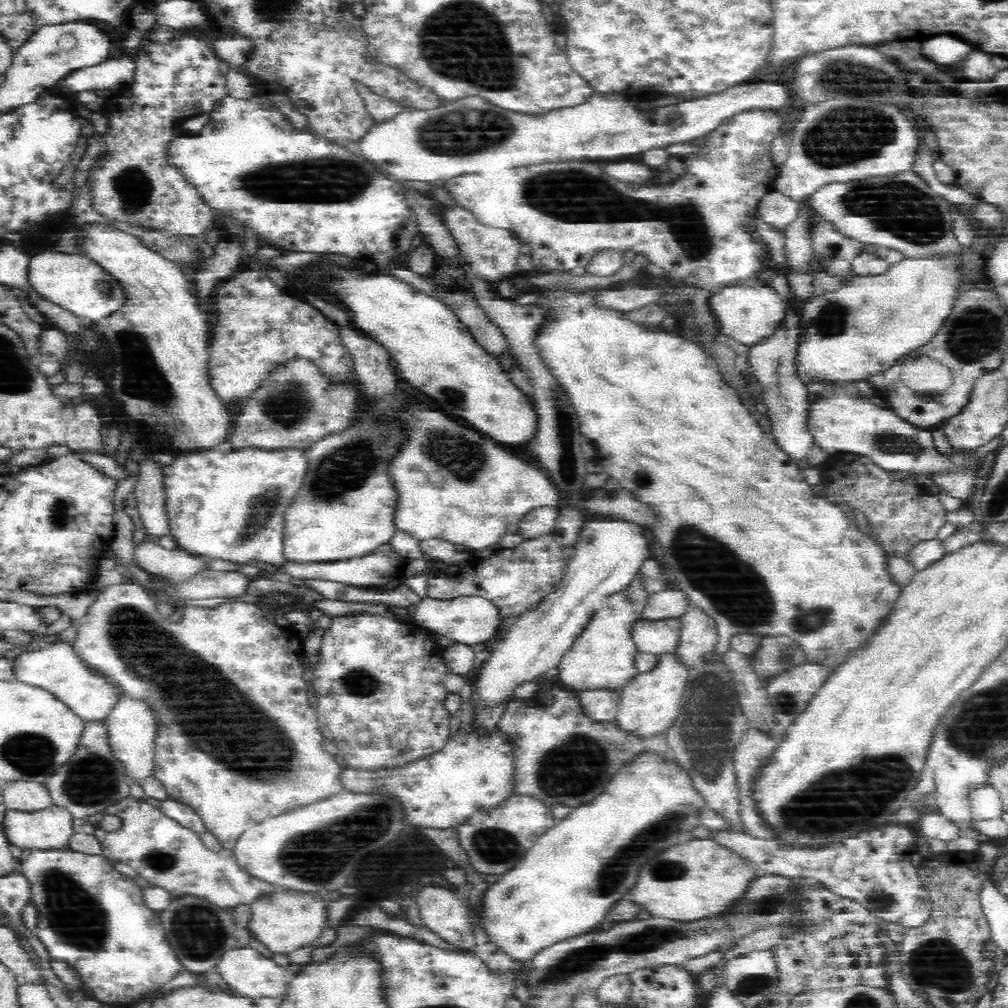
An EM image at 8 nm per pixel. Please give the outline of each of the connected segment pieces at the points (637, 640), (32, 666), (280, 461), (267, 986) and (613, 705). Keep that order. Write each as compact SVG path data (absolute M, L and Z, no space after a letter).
M668 618L658 622L640 620L635 624L633 640L639 652L656 656L672 655L681 640L681 626L679 618Z
M52 644L38 652L24 653L14 659L16 680L48 689L87 721L104 722L118 706L124 691L104 674L91 669L75 652L73 644Z
M302 447L247 448L226 453L217 449L199 455L175 453L173 464L164 468L164 491L169 532L176 545L197 555L241 564L250 564L254 560L268 563L283 561L285 514L302 488L308 464L306 449Z
M248 946L224 954L215 970L221 978L224 978L224 983L228 984L232 990L236 990L238 994L242 994L242 996L251 999L272 998L278 1000L287 994L289 982L303 966L290 963L290 965L282 967L272 958L267 958L258 953L258 950Z
M588 689L580 691L579 703L585 715L596 722L613 722L617 714L619 691L611 689Z

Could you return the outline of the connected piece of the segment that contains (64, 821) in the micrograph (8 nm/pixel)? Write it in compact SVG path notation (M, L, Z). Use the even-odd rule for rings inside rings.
M56 805L32 812L7 810L3 830L10 843L21 849L63 849L67 847L75 833L72 819L69 810Z

